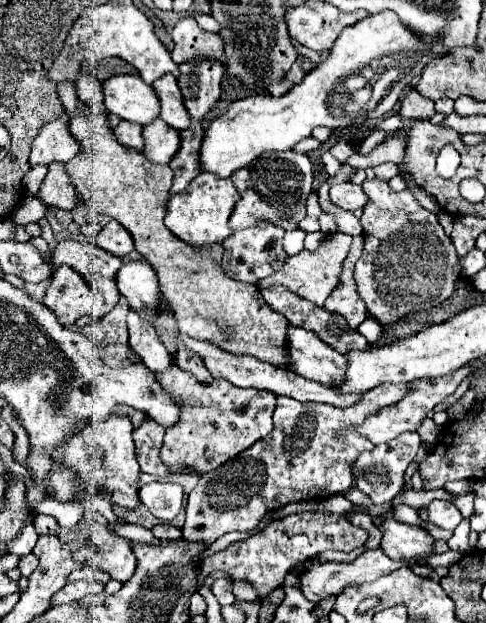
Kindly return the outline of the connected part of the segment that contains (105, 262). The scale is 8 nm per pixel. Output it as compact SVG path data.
M60 241L56 251L52 253L52 265L72 267L86 279L86 283L94 291L98 291L104 297L106 309L92 317L92 325L98 325L100 319L118 303L120 293L114 277L122 267L122 261L110 253L104 253L104 249L98 249L98 245L80 241Z

